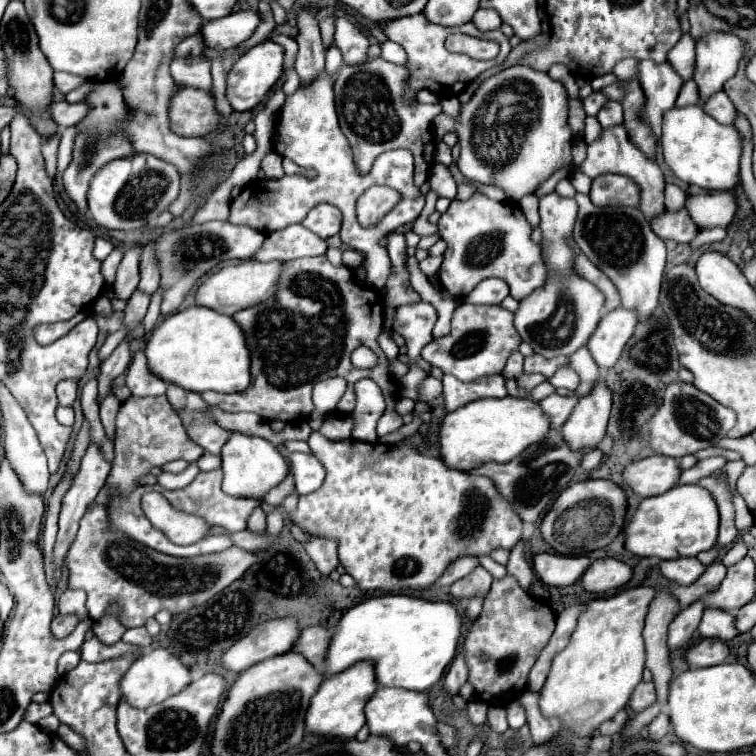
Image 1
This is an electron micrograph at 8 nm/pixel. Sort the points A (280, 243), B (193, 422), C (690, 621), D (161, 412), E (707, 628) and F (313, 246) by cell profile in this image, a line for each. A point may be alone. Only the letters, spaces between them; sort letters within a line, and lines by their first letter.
A F
B
C
D
E

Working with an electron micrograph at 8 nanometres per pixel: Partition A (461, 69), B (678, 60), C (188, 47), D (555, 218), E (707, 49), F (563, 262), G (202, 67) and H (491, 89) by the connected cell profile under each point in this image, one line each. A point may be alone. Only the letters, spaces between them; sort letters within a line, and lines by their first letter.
A
B
C
D F
E
G
H

